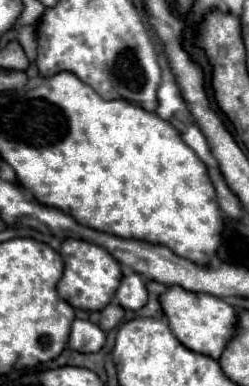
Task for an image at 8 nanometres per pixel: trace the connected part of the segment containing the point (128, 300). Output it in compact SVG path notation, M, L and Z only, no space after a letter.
M128 273L120 283L120 291L116 291L116 301L124 309L132 309L132 311L138 311L140 307L144 307L148 301L144 279L136 273Z

